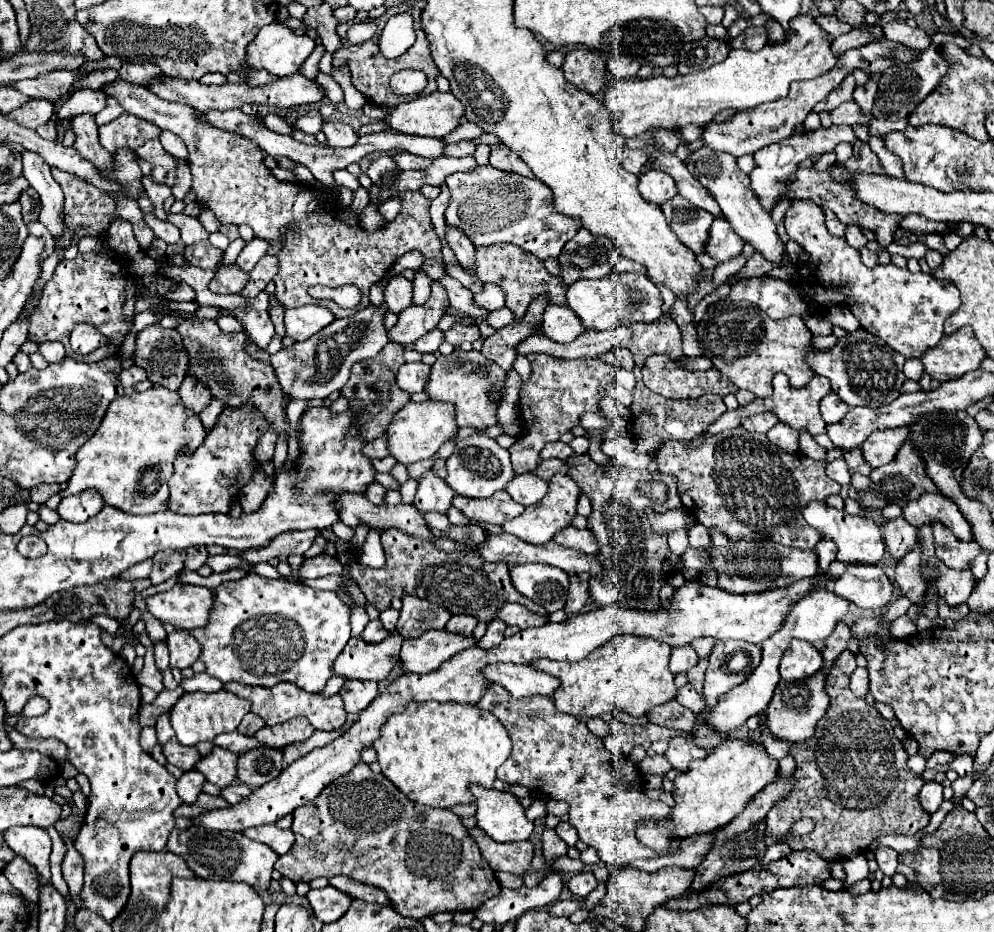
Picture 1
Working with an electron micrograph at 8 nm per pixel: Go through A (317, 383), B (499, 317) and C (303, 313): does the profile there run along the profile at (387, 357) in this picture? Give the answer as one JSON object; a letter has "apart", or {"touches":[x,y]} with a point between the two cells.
{"A":{"touches":[359,361]},"B":"apart","C":"apart"}

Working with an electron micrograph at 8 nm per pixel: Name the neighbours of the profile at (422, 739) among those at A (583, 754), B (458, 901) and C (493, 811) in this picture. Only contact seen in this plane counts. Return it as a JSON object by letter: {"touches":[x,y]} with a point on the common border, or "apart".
{"A":{"touches":[505,731]},"B":{"touches":[410,797]},"C":{"touches":[479,785]}}

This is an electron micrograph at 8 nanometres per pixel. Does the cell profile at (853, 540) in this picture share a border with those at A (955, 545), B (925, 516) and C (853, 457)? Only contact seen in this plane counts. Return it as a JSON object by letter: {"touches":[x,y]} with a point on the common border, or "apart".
{"A":"apart","B":"apart","C":"apart"}

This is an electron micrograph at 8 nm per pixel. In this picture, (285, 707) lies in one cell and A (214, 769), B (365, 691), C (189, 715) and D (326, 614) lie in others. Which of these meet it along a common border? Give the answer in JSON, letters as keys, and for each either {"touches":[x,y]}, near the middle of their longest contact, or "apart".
{"A":"apart","B":{"touches":[342,702]},"C":{"touches":[239,697]},"D":{"touches":[274,685]}}

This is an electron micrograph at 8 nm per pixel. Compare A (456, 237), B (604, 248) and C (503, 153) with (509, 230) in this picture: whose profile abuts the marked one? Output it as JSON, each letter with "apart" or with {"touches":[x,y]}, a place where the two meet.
{"A":{"touches":[463,233]},"B":{"touches":[568,241]},"C":{"touches":[510,171]}}

